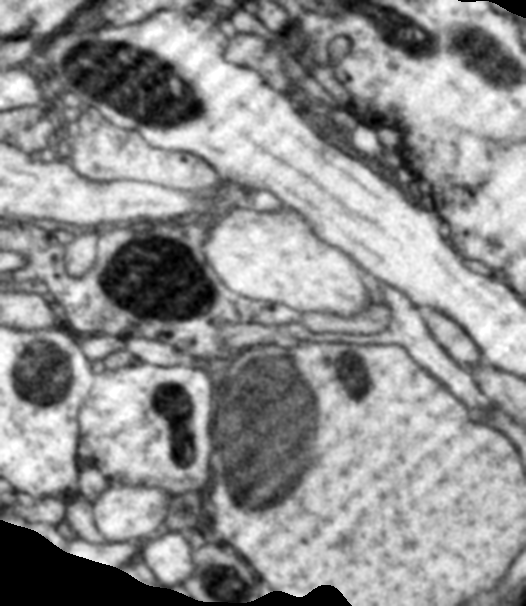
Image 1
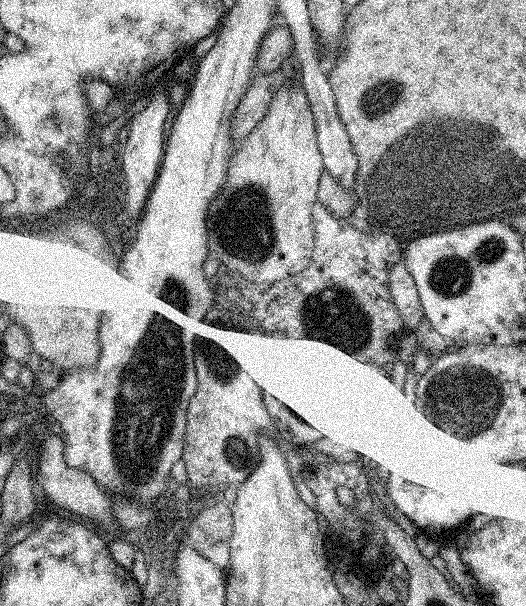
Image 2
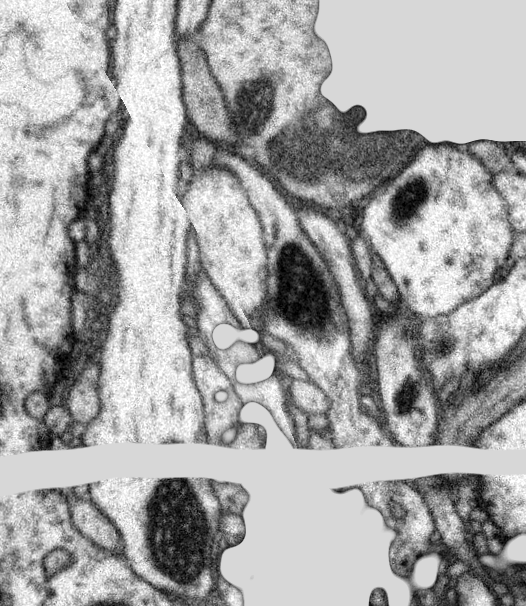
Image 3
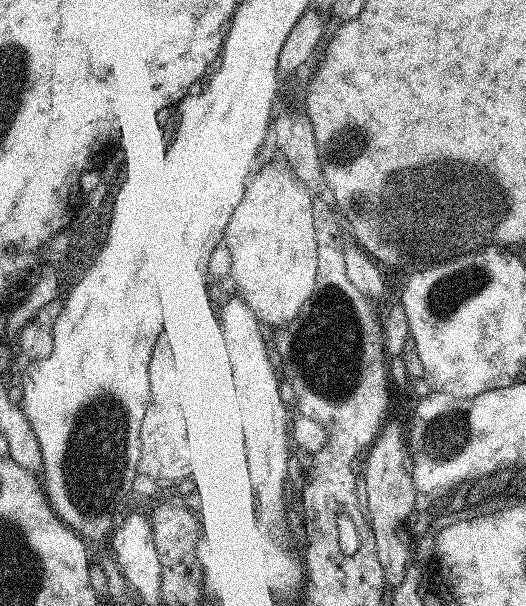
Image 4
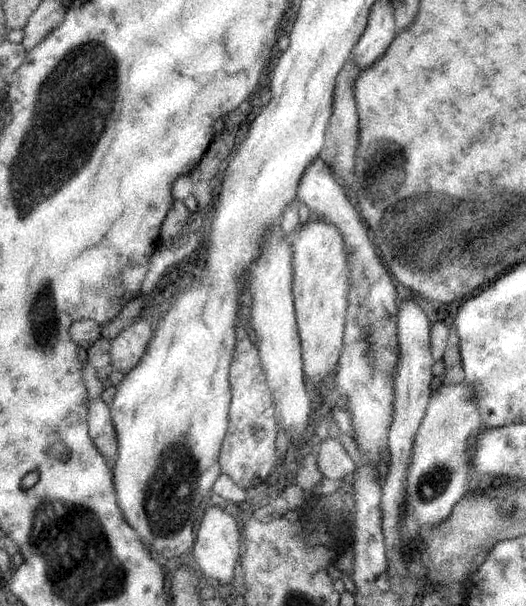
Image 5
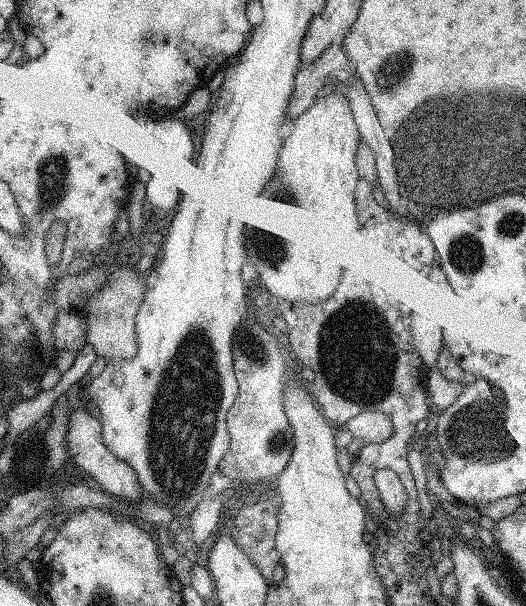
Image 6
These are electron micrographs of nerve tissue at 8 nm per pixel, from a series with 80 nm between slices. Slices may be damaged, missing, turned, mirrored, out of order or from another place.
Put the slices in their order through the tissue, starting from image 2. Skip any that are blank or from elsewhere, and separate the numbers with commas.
2, 6, 1, 4, 3, 5

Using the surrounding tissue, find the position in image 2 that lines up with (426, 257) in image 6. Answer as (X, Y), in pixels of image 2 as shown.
(391, 258)

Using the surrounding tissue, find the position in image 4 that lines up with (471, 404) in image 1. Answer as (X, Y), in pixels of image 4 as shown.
(346, 20)

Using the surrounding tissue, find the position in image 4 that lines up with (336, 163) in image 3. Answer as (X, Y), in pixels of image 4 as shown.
(401, 231)

